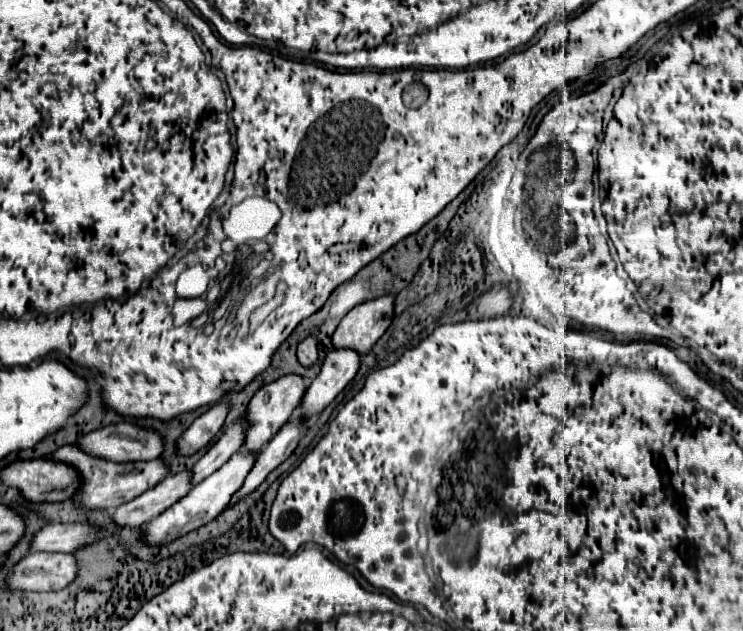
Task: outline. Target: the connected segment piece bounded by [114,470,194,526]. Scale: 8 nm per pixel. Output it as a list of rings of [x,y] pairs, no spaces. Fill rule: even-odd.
[[[192,470],[172,474],[168,476],[168,480],[162,480],[162,484],[158,484],[156,488],[116,508],[114,520],[120,526],[140,526],[144,522],[150,522],[152,518],[160,516],[160,512],[184,498],[192,490],[192,486]]]

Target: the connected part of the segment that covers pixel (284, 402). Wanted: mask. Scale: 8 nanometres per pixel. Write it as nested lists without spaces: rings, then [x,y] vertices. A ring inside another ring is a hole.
[[[286,374],[266,386],[262,386],[254,398],[250,400],[248,404],[248,410],[246,410],[246,418],[250,422],[250,428],[246,432],[246,448],[248,450],[260,450],[286,422],[288,418],[292,416],[292,412],[302,404],[302,398],[306,394],[306,382],[302,376],[298,374]]]

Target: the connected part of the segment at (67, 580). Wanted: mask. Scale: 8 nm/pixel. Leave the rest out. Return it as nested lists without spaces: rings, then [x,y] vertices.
[[[32,552],[20,560],[8,578],[10,588],[60,592],[78,578],[78,562],[74,554],[64,552]]]

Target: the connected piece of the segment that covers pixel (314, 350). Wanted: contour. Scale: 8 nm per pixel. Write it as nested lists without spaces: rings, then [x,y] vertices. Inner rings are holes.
[[[308,336],[298,344],[298,360],[302,366],[312,366],[318,360],[318,340],[316,336]]]

